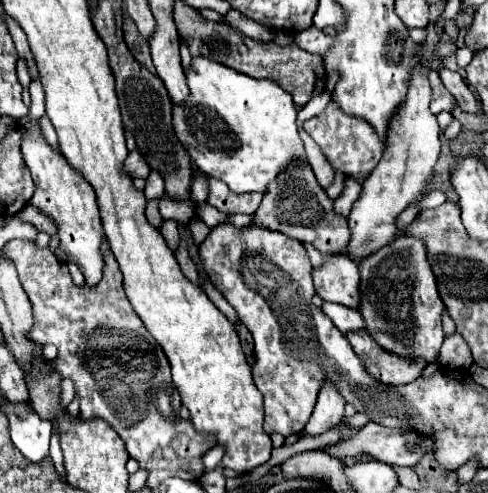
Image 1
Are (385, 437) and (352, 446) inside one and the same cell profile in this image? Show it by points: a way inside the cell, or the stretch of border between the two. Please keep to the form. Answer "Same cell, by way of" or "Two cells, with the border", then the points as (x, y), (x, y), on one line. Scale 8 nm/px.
Same cell, by way of (368, 444)

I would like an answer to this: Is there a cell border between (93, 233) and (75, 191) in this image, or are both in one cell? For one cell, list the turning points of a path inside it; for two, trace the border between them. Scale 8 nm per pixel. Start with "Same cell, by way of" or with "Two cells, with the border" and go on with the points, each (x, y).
Same cell, by way of (92, 234), (85, 219)

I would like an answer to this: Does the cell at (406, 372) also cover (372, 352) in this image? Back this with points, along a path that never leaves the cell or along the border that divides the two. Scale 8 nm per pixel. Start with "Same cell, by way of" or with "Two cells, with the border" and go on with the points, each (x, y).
Same cell, by way of (388, 367)

